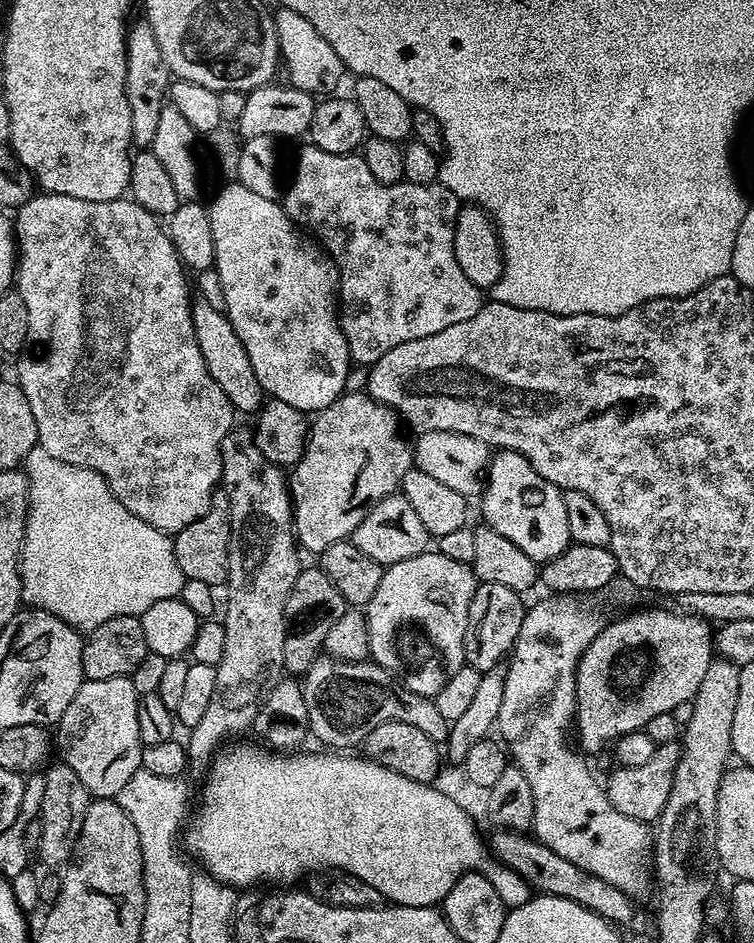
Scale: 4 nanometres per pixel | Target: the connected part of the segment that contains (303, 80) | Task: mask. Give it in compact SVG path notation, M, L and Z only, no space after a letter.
M279 5L273 11L275 36L279 40L280 57L283 69L288 74L287 81L291 87L310 93L314 98L331 95L346 74L344 63L335 53L326 38L302 14L295 13L290 7Z

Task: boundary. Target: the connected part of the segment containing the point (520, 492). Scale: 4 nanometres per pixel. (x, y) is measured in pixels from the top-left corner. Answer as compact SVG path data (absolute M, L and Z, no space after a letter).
M500 450L491 457L486 469L486 487L478 503L480 512L484 515L483 523L502 534L502 538L510 538L510 542L514 542L514 546L518 546L518 550L522 550L522 554L526 554L537 566L543 566L549 560L558 558L558 554L566 551L572 543L570 526L566 522L564 492L546 482L546 478L539 476L534 466L530 466L530 462L522 454Z

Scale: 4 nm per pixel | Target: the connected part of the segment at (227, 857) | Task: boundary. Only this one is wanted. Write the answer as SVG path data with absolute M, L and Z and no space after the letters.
M233 743L232 749L221 751L213 759L210 767L207 769L208 781L204 784L204 793L201 794L201 808L197 810L196 817L187 821L186 827L182 832L182 844L189 857L196 856L200 863L199 867L209 875L213 876L221 883L231 885L236 890L248 890L253 886L260 886L265 880L268 886L292 886L300 876L300 816L304 819L304 828L308 831L308 840L312 843L312 848L316 851L316 856L324 864L329 864L329 869L348 872L353 880L361 880L366 887L372 889L373 893L385 896L385 901L402 906L418 906L419 908L430 908L439 905L450 894L454 882L462 878L468 872L481 872L498 890L498 898L502 898L505 909L511 910L522 906L527 900L532 899L534 892L529 888L528 883L514 870L510 870L506 865L501 864L495 856L492 855L489 845L480 837L480 832L476 829L476 824L472 821L472 816L455 800L452 796L447 796L444 792L439 792L436 786L432 784L423 784L414 782L386 766L376 764L374 761L357 754L337 754L332 750L324 750L321 756L316 756L308 764L308 769L304 772L304 801L300 804L300 760L296 754L281 754L275 750L269 750L259 743L236 744Z

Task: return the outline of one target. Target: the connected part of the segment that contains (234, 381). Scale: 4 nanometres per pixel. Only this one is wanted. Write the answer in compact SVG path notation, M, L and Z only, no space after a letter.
M196 298L192 302L192 321L194 338L198 338L198 350L202 350L202 362L206 362L210 378L218 382L237 413L259 413L266 403L266 393L258 382L258 374L254 374L254 366L250 366L250 354L246 354L246 346L242 346L242 338L238 338L227 315L215 303Z

